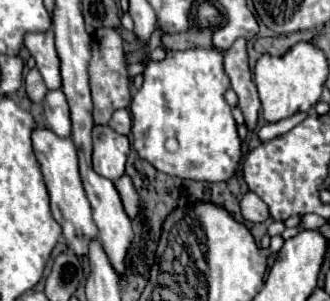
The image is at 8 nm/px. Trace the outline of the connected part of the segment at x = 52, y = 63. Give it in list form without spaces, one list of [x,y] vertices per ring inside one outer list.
[[[25,33],[23,45],[27,47],[27,51],[35,57],[37,61],[37,69],[41,71],[45,85],[49,89],[59,89],[61,87],[61,77],[59,77],[59,57],[55,51],[55,43],[53,43],[53,33]]]

